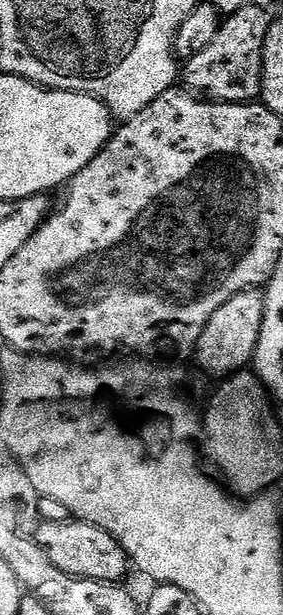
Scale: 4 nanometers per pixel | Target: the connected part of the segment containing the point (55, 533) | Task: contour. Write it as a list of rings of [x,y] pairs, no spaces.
[[[77,519],[71,520],[65,525],[39,524],[36,544],[44,551],[44,555],[48,555],[52,567],[60,567],[60,571],[64,571],[64,575],[83,581],[118,583],[123,580],[121,577],[125,575],[126,568],[129,570],[132,565],[122,544],[112,535],[108,535],[108,531]]]

